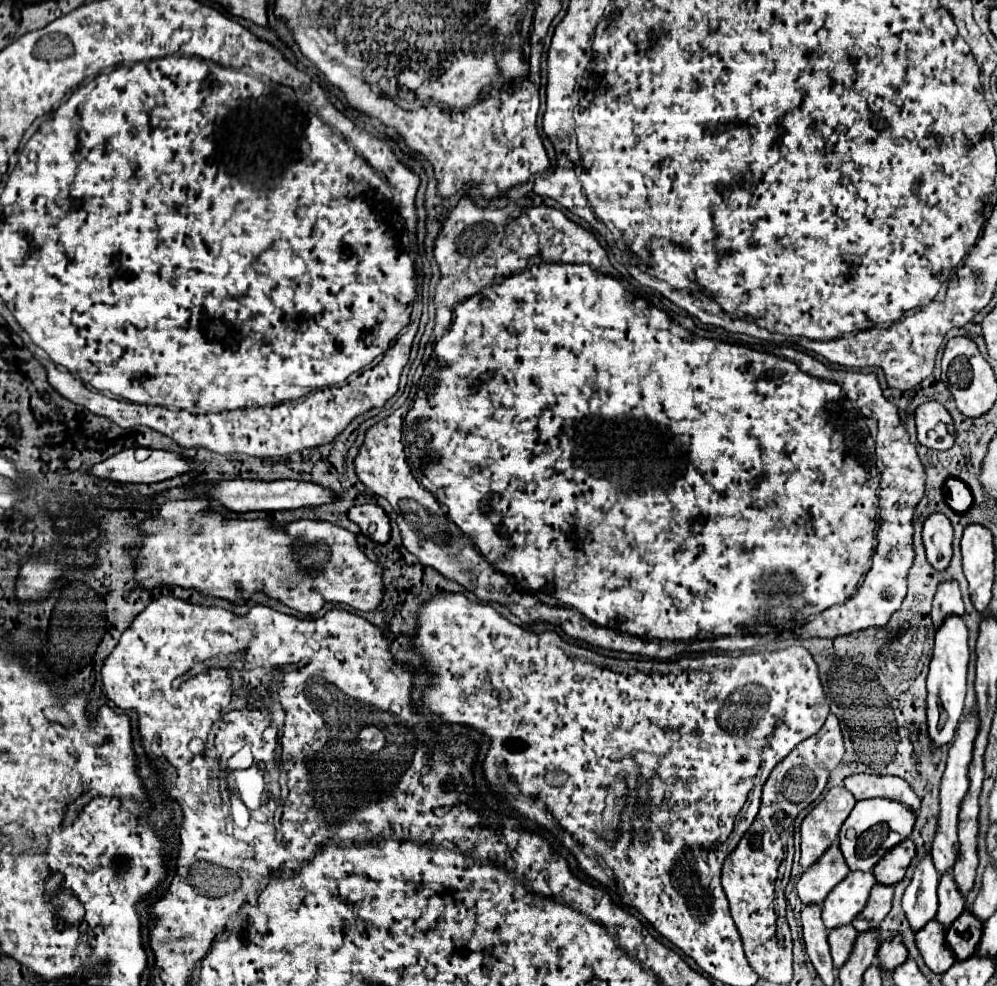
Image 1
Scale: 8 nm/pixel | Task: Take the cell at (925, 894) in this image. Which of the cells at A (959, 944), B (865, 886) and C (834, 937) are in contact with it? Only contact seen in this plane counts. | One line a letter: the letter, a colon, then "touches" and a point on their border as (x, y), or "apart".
A: apart
B: apart
C: apart

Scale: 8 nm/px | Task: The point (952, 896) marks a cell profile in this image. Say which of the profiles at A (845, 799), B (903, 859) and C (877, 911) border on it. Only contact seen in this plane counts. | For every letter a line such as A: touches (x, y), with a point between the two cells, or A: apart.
A: apart
B: apart
C: apart

